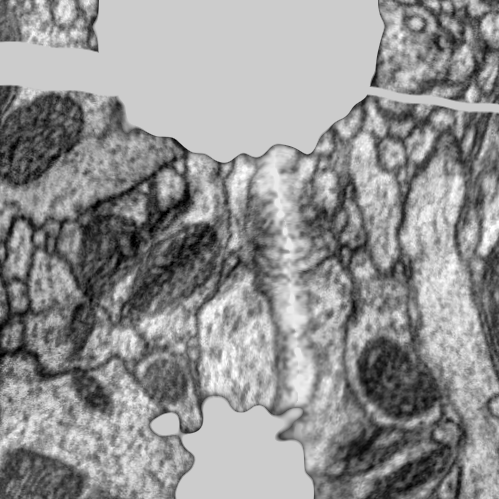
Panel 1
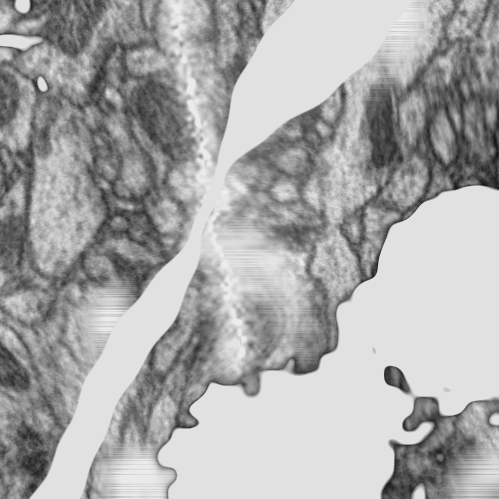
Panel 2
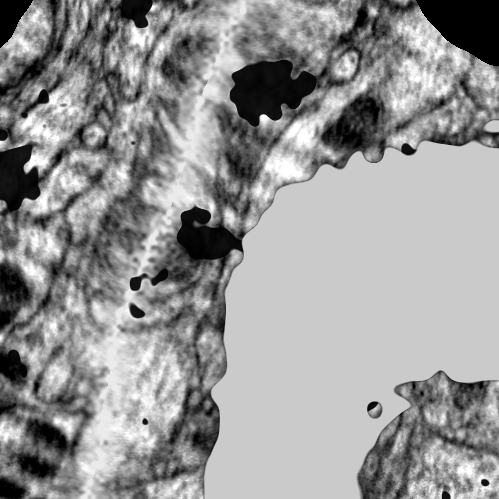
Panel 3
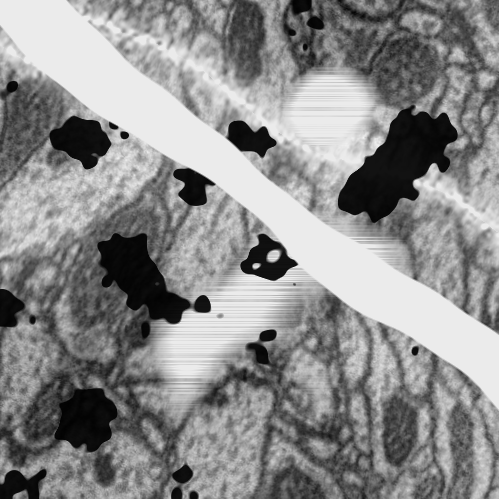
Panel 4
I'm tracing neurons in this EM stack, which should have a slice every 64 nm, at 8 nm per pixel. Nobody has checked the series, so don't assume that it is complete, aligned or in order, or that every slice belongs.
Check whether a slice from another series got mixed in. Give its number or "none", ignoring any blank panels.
none

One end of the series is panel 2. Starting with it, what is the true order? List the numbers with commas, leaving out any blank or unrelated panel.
2, 4, 3, 1

